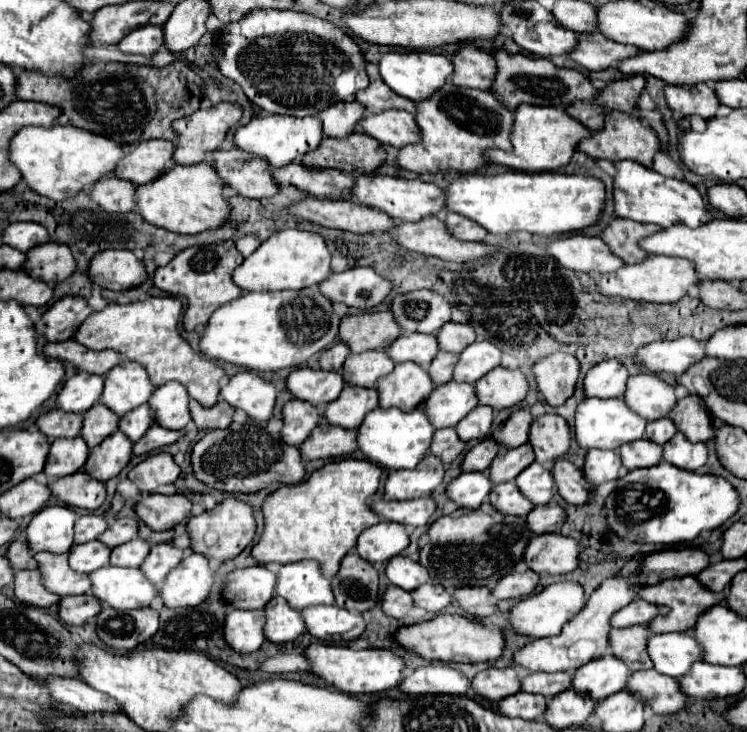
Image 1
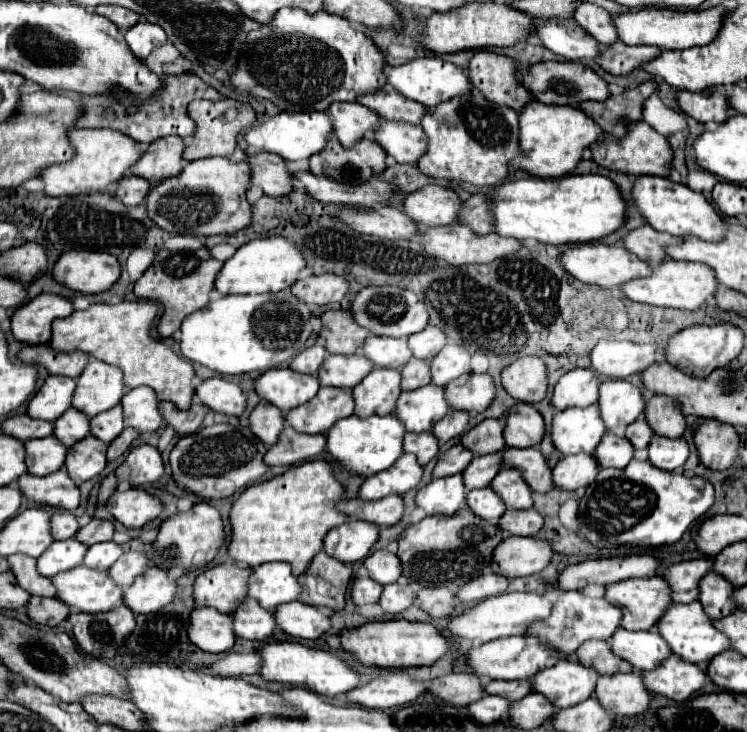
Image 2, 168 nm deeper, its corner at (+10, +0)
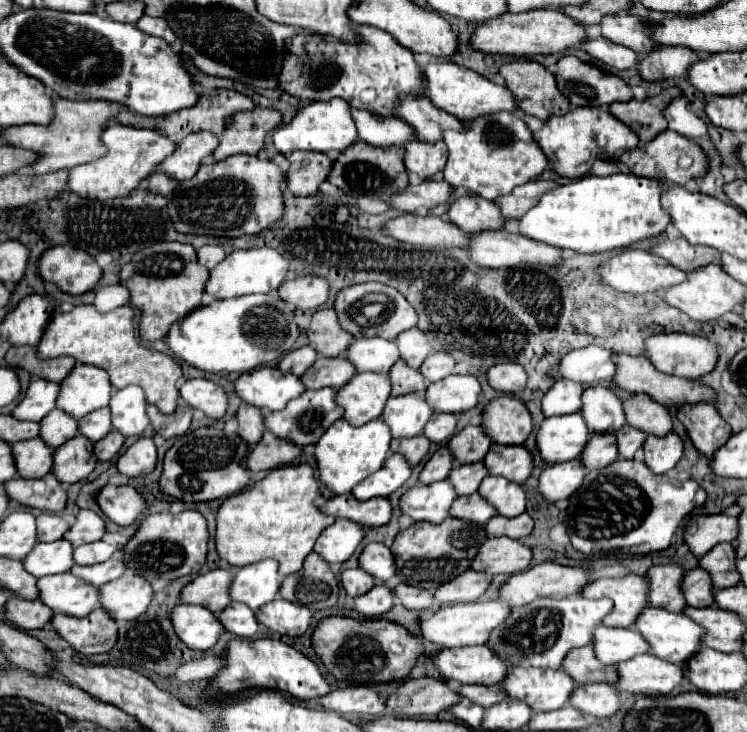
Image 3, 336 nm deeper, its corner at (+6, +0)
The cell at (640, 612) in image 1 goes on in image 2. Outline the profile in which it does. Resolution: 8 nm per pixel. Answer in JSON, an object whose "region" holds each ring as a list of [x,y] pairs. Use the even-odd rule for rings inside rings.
{"region":[[[565,591],[557,597],[557,607],[553,609],[553,615],[541,623],[541,627],[533,627],[529,631],[531,635],[537,635],[539,639],[549,639],[553,647],[561,647],[561,651],[569,651],[569,659],[575,657],[575,649],[587,641],[587,639],[611,639],[613,633],[621,627],[623,611],[615,605],[611,605],[607,599],[587,597],[581,591]]]}

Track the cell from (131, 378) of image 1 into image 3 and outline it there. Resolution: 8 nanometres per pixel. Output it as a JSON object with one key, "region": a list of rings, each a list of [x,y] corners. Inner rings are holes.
{"region":[[[77,363],[59,385],[57,409],[69,413],[73,419],[81,419],[95,409],[107,407],[111,393],[113,387],[105,371]]]}

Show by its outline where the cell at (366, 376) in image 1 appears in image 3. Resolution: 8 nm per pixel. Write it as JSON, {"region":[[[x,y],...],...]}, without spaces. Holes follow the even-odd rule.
{"region":[[[319,357],[305,375],[301,375],[301,381],[305,389],[321,389],[321,387],[343,387],[351,377],[355,375],[353,363],[349,363],[345,357]]]}

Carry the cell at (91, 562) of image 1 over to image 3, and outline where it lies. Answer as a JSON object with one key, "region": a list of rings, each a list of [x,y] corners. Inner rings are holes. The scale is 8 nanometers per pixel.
{"region":[[[65,539],[51,541],[51,543],[37,543],[23,559],[23,567],[37,579],[53,573],[65,573],[73,565],[75,565],[73,547]]]}

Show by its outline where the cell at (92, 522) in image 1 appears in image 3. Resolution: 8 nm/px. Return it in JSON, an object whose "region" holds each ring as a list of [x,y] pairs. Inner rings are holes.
{"region":[[[39,513],[37,515],[37,541],[57,541],[63,539],[69,523],[63,521],[55,513]]]}

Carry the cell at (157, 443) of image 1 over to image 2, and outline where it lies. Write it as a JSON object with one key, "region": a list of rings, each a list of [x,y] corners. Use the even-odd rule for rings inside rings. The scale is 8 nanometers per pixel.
{"region":[[[127,427],[113,443],[109,443],[109,461],[113,461],[113,459],[117,459],[117,457],[121,457],[127,449],[129,449],[129,445],[137,439],[137,429],[133,429],[133,427]]]}

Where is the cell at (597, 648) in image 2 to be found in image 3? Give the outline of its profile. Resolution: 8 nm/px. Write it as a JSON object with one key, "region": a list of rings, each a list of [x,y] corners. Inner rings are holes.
{"region":[[[579,647],[569,651],[563,659],[561,669],[575,681],[575,683],[613,683],[617,681],[617,673],[613,667],[597,663],[593,655],[593,647]]]}

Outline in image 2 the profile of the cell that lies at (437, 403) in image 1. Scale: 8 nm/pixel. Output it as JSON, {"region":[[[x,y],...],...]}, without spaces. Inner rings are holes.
{"region":[[[427,385],[415,391],[403,391],[397,401],[395,415],[405,423],[407,431],[423,433],[431,431],[437,421],[449,413],[449,401],[445,389],[437,385]]]}

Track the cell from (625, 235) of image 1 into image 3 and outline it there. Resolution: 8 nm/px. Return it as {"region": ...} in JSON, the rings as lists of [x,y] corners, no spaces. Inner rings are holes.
{"region":[[[677,237],[675,241],[667,239],[663,241],[661,245],[653,247],[651,253],[655,255],[661,255],[663,259],[667,259],[669,263],[673,263],[677,269],[681,271],[695,271],[699,267],[705,267],[709,263],[717,263],[717,257],[719,253],[715,249],[709,249],[709,247],[697,247],[697,245],[691,245],[687,239],[683,237]]]}

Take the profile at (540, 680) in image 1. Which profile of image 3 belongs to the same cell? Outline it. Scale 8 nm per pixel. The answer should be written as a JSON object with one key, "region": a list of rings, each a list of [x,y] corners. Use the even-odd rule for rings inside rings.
{"region":[[[461,685],[461,687],[455,687],[455,691],[461,697],[465,697],[465,699],[469,699],[469,701],[481,705],[481,707],[491,707],[493,703],[499,703],[499,701],[507,699],[501,685],[491,685],[491,687],[485,687],[485,685]]]}

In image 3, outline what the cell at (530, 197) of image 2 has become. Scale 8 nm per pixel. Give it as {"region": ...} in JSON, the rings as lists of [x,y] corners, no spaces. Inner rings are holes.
{"region":[[[633,173],[607,177],[587,175],[545,193],[541,201],[519,219],[519,233],[559,249],[573,249],[577,253],[623,249],[637,241],[665,233],[671,217],[661,207],[661,195],[663,183],[637,177]]]}

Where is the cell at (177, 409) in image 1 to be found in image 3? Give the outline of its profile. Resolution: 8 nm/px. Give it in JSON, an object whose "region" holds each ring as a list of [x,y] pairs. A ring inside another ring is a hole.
{"region":[[[129,385],[125,389],[117,389],[111,395],[109,409],[111,409],[111,423],[117,433],[123,437],[137,437],[149,425],[149,417],[145,411],[145,395],[141,387]]]}

